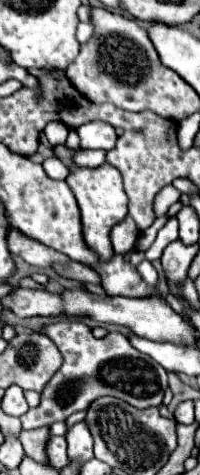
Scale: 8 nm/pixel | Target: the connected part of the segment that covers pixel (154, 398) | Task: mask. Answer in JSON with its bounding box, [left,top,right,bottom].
[22,319,168,429]

